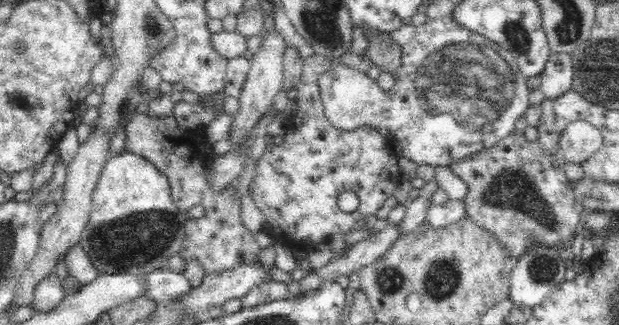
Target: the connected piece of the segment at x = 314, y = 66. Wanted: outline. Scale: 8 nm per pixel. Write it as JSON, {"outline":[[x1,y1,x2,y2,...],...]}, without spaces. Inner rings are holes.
{"outline":[[345,52,338,58,327,58,319,54,305,58,300,82,295,87,299,117,303,121,301,125,293,121,295,131,289,131,289,135,291,133,297,133,297,135,289,139,285,135,280,146,274,143,266,146,261,157,255,162,255,176,249,186,251,198,263,214,264,230,290,251,309,251,312,247,328,242,334,234,349,234,359,223,367,224,367,219,377,214,385,200,395,195,400,180,403,178,399,168,399,154,391,146,389,140,379,132,379,129,367,126,365,129,340,130,333,126,324,114,318,92,318,75,327,71,337,61,345,62,363,73,371,67,366,58,361,58,353,52],[343,191,353,191,359,198,359,207,351,213,341,211,341,207,337,204,338,197]]}

